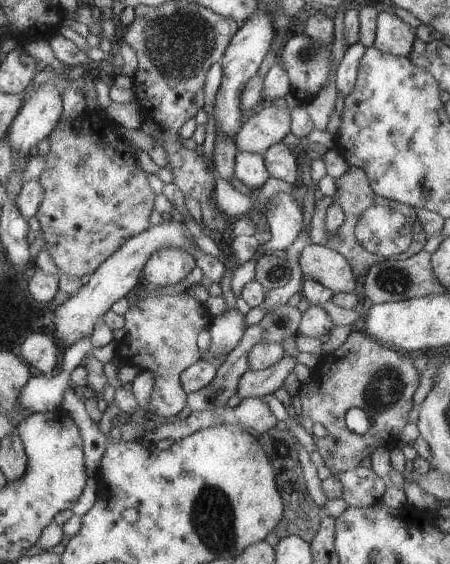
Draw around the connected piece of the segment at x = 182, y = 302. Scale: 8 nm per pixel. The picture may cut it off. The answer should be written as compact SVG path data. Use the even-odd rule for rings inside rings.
M141 284L133 293L139 294L139 301L128 307L124 313L125 335L116 343L114 357L124 365L137 367L139 372L148 372L153 375L153 391L147 403L147 416L156 420L176 419L177 413L186 406L186 393L179 385L179 375L186 367L200 358L201 352L197 349L196 337L199 331L205 331L211 323L211 315L204 303L191 299L185 292L176 295L161 295L156 288Z

